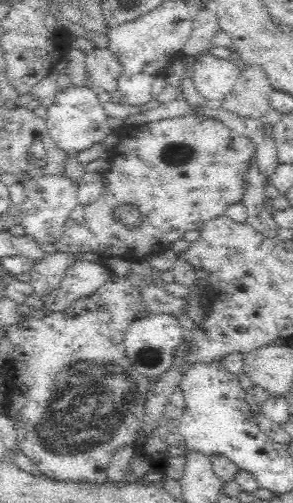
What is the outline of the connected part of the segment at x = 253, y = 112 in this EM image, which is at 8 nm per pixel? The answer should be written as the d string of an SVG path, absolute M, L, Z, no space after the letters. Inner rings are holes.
M246 66L232 91L217 106L239 117L263 119L271 108L272 92L264 70Z

